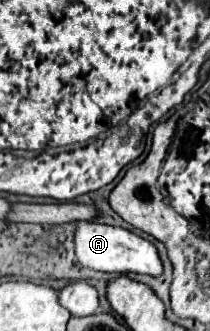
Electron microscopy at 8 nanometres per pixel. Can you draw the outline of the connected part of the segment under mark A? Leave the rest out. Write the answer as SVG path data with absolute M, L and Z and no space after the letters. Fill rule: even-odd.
M76 220L74 224L76 224L74 248L76 248L76 258L82 266L100 272L138 272L138 274L152 274L152 276L158 276L162 272L158 250L150 240L140 238L138 234L124 230L120 226L98 224L92 220L90 222Z

